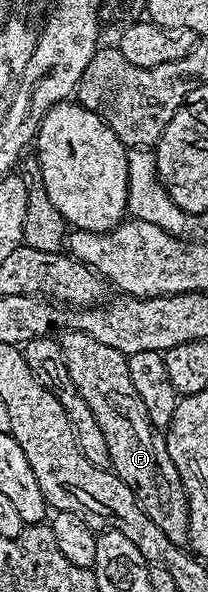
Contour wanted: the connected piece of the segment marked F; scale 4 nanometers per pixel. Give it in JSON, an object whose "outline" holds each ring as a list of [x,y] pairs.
{"outline":[[[63,330],[60,342],[68,369],[68,377],[72,377],[80,397],[84,397],[84,401],[88,401],[88,409],[92,409],[92,413],[96,417],[96,425],[100,425],[100,433],[104,433],[104,441],[108,441],[109,466],[115,475],[122,478],[124,485],[128,485],[128,489],[134,491],[134,496],[142,507],[142,512],[160,528],[160,533],[164,533],[164,537],[168,537],[168,541],[172,541],[177,547],[186,547],[188,521],[190,520],[186,490],[172,457],[168,457],[165,438],[160,434],[159,428],[151,423],[148,413],[144,409],[144,401],[140,401],[140,393],[136,393],[136,385],[132,385],[126,355],[120,353],[120,349],[112,349],[112,345],[103,345],[100,341],[96,341],[96,337],[88,337],[88,333],[83,331]]]}

